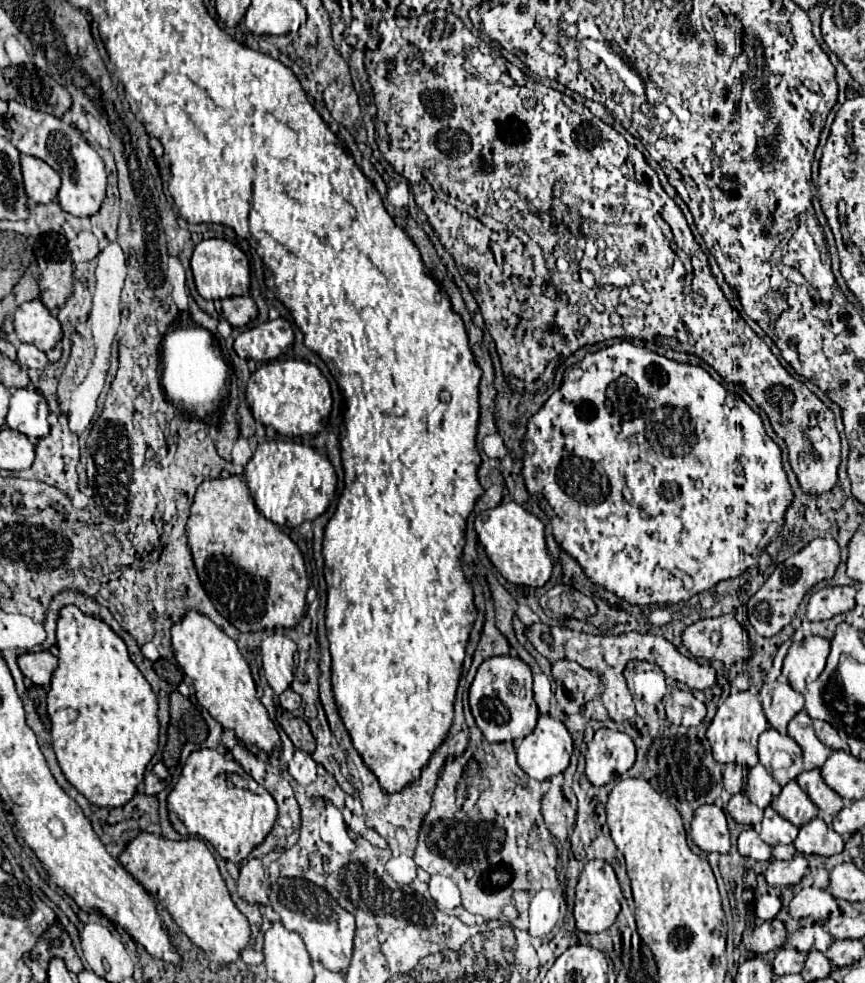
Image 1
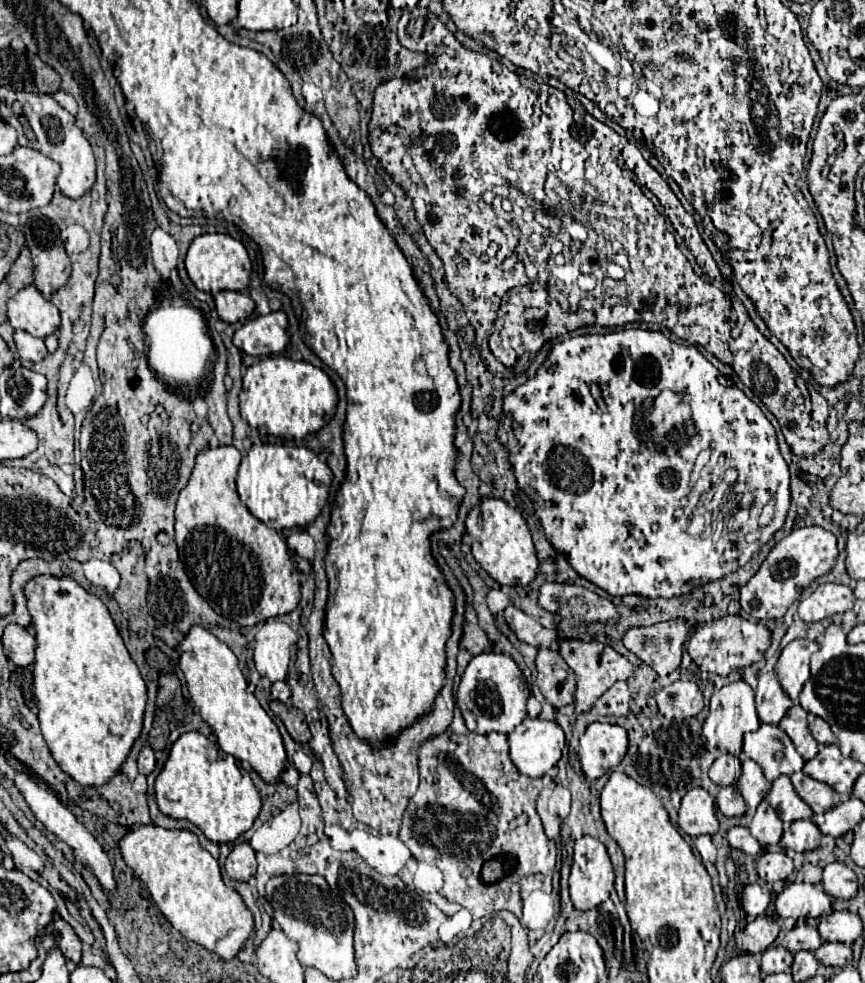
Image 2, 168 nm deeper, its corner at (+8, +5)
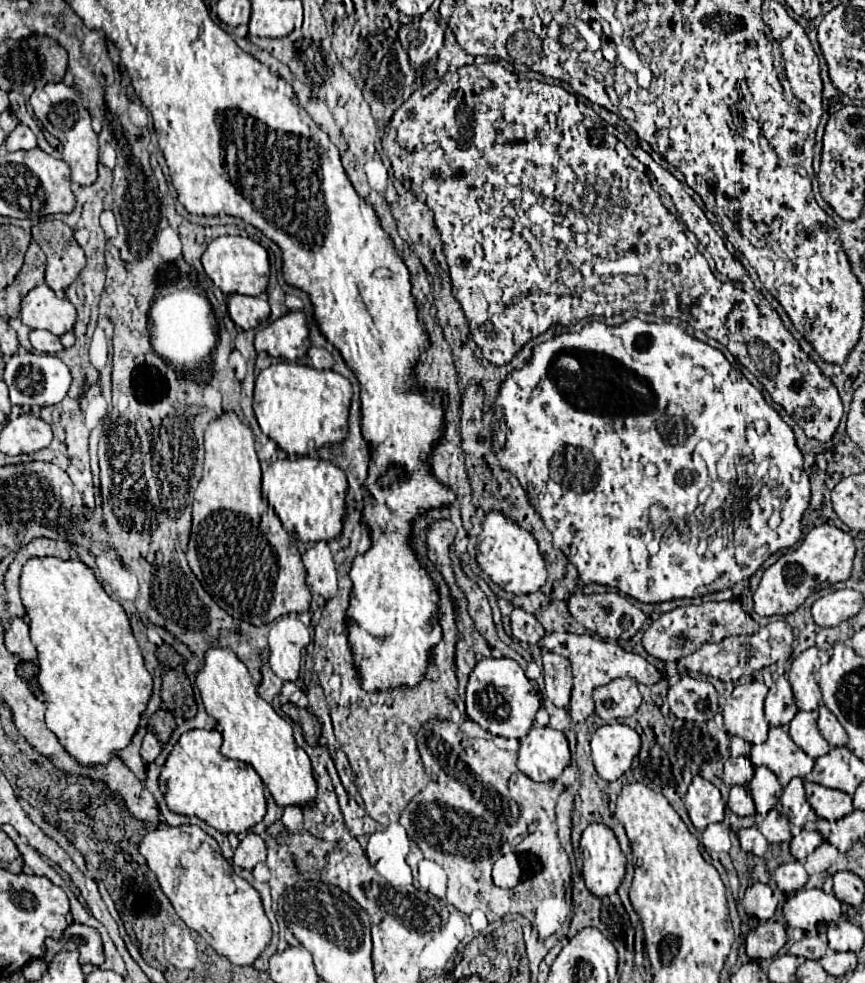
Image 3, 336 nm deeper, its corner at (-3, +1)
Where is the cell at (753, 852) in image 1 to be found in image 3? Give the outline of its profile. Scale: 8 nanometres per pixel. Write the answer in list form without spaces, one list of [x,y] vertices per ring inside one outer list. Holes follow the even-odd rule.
[[[756,827],[740,829],[738,831],[738,837],[740,837],[740,847],[744,851],[748,851],[748,853],[764,855],[768,851],[768,841],[766,841],[766,837]]]

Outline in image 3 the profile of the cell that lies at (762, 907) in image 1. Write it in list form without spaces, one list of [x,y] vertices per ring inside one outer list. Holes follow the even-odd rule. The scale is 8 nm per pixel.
[[[754,883],[752,887],[746,889],[742,907],[748,915],[754,915],[762,921],[770,919],[776,911],[776,899],[772,895],[772,889],[766,883]]]

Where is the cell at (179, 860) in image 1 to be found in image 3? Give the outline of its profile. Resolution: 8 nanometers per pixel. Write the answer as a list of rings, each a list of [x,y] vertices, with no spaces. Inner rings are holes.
[[[194,825],[158,827],[142,839],[140,853],[158,877],[164,895],[180,919],[192,931],[200,933],[206,943],[216,953],[228,957],[232,965],[252,965],[256,961],[270,943],[270,921],[264,915],[258,891],[234,873],[214,837]]]

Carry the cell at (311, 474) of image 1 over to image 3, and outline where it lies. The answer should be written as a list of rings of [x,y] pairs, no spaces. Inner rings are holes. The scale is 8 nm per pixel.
[[[310,457],[278,459],[262,475],[264,497],[274,507],[284,529],[290,535],[294,535],[296,531],[300,541],[330,541],[334,539],[334,535],[342,535],[342,515],[346,515],[346,491],[348,491],[346,473],[334,463],[324,461],[324,459],[310,459]]]

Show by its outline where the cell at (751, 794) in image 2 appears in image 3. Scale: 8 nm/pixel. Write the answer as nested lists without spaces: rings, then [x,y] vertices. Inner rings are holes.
[[[758,767],[754,771],[754,777],[748,783],[748,789],[752,793],[758,817],[766,817],[766,813],[778,803],[782,795],[782,785],[778,783],[776,775],[768,767]]]

